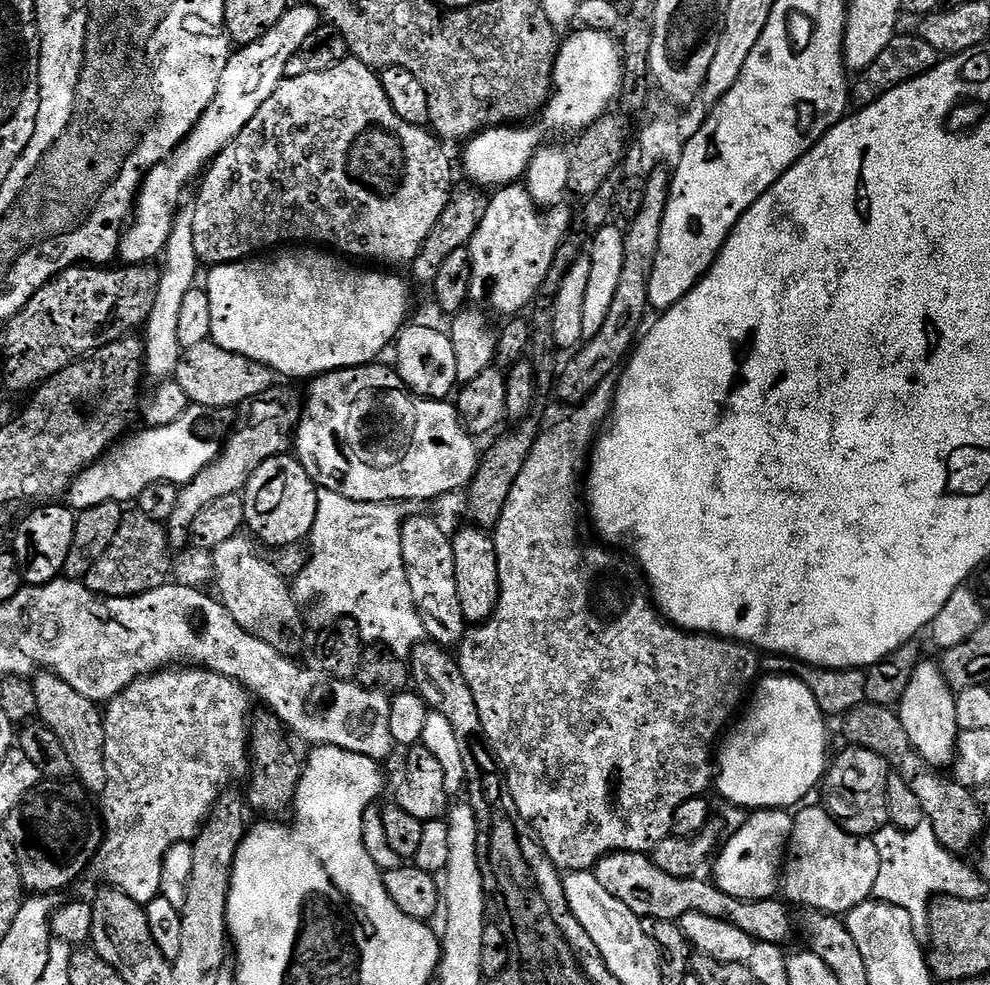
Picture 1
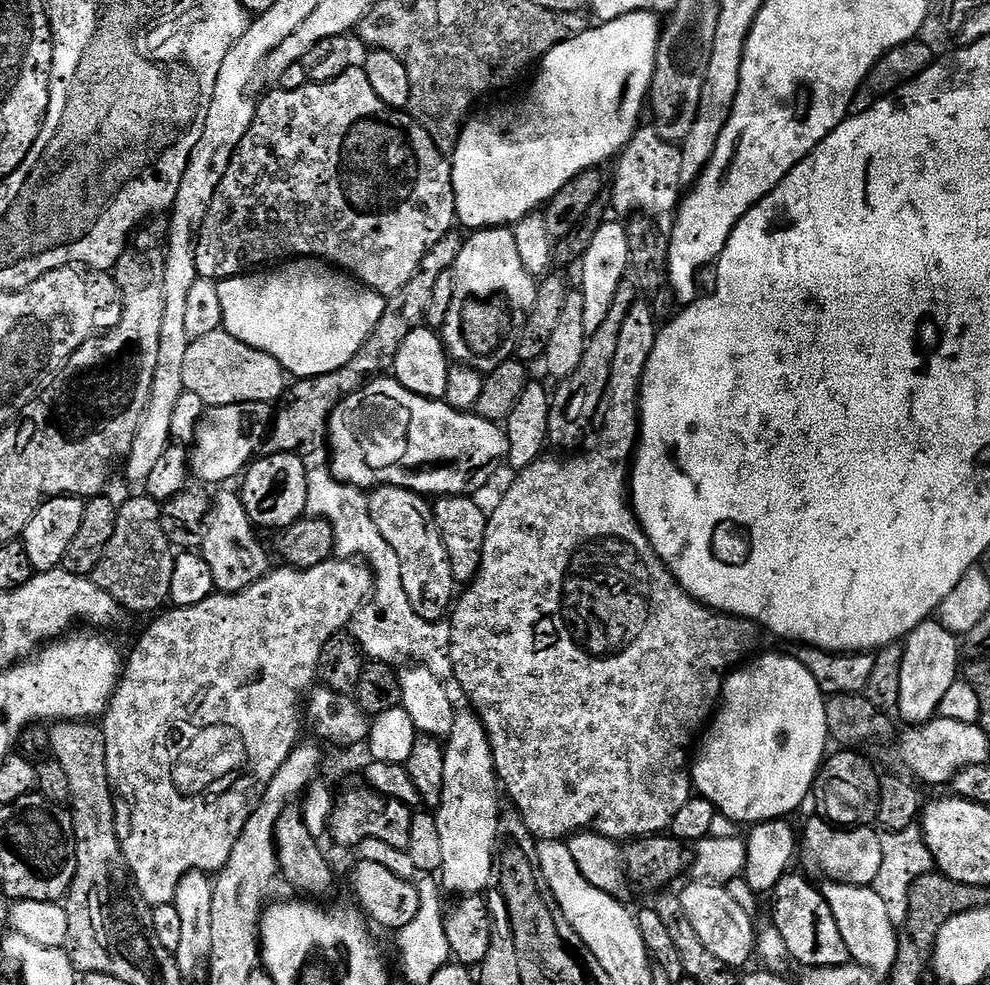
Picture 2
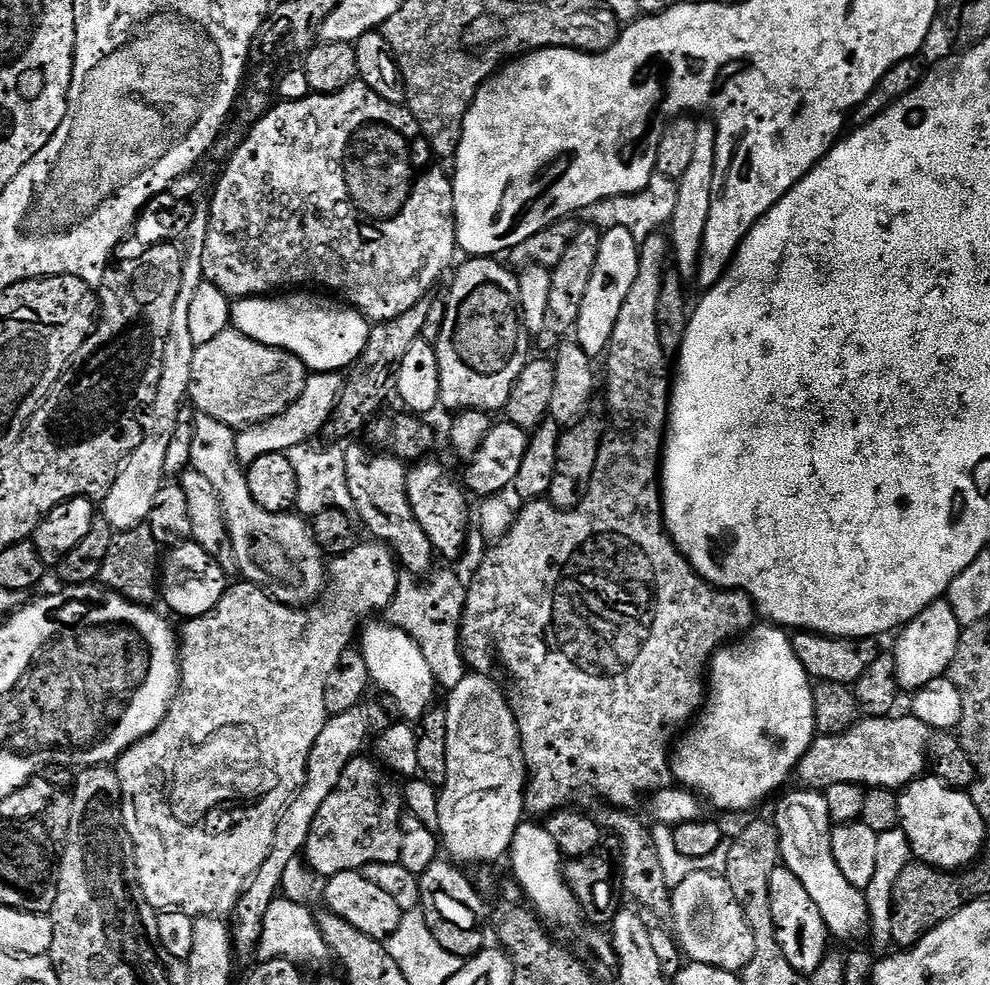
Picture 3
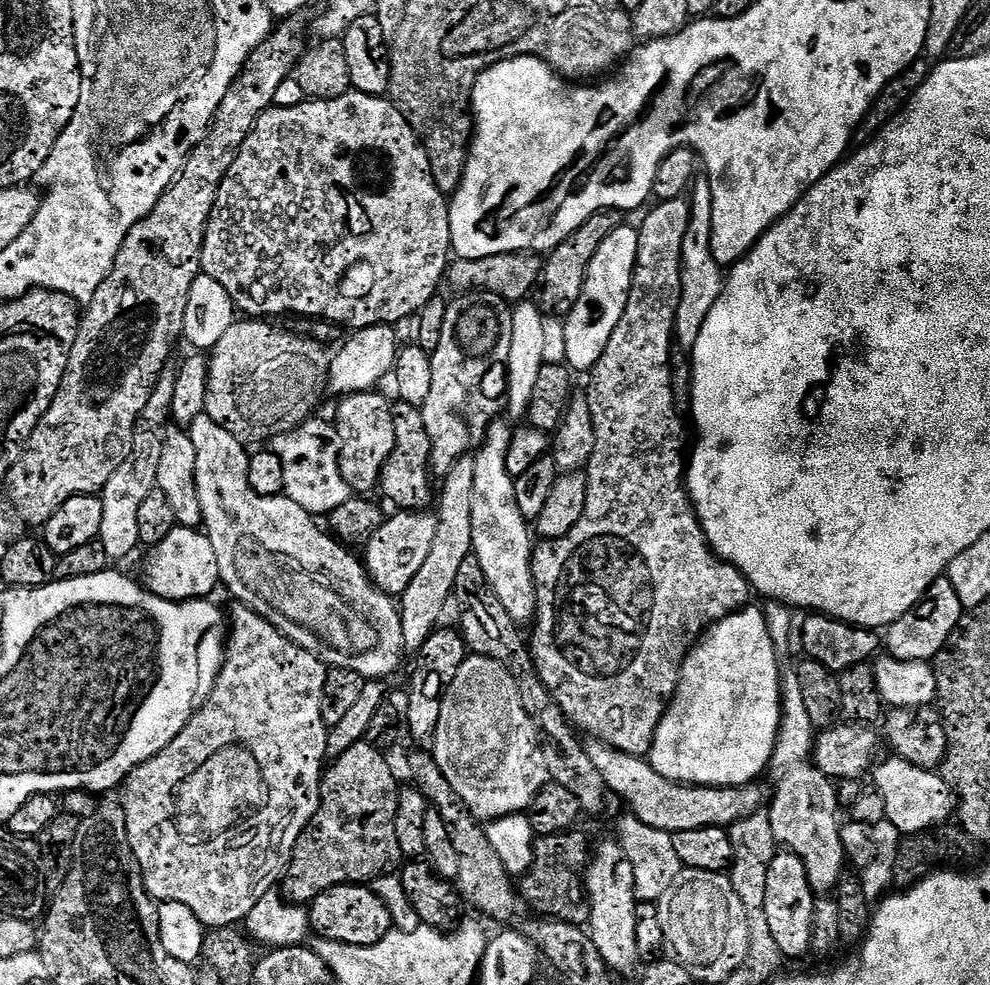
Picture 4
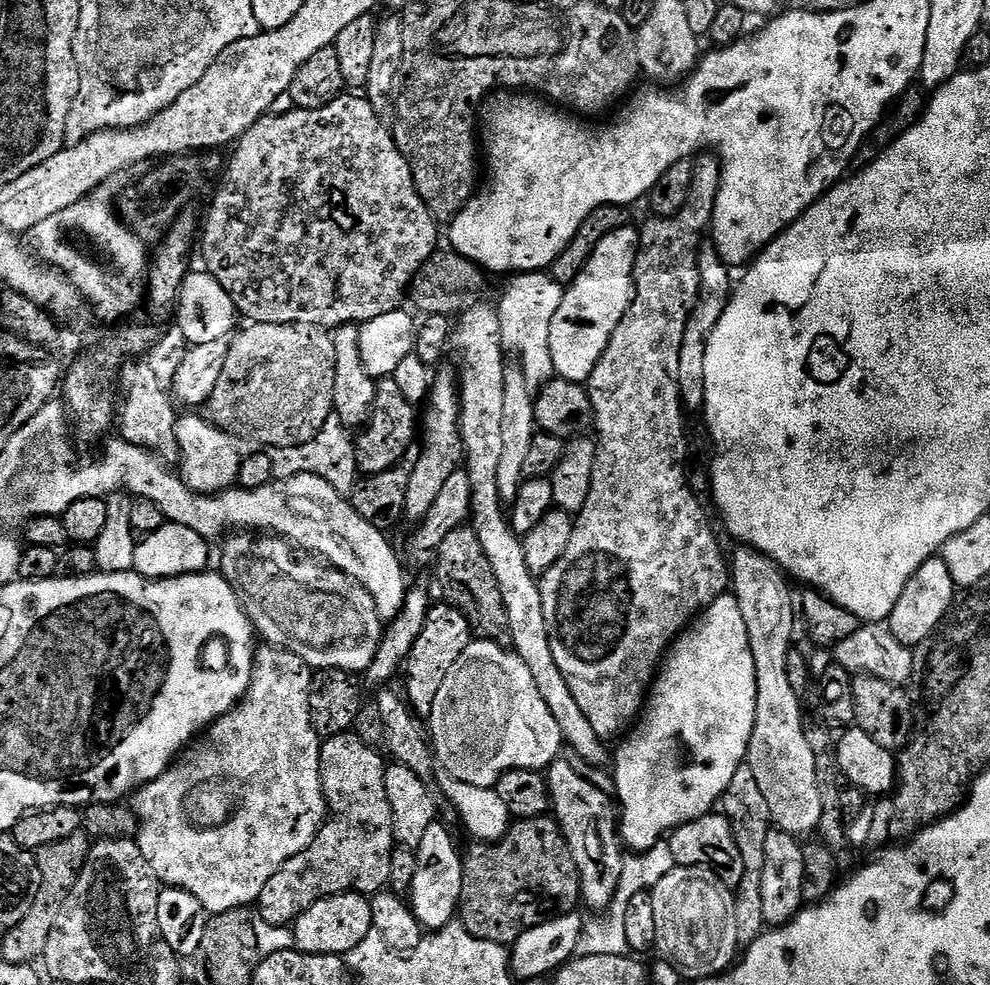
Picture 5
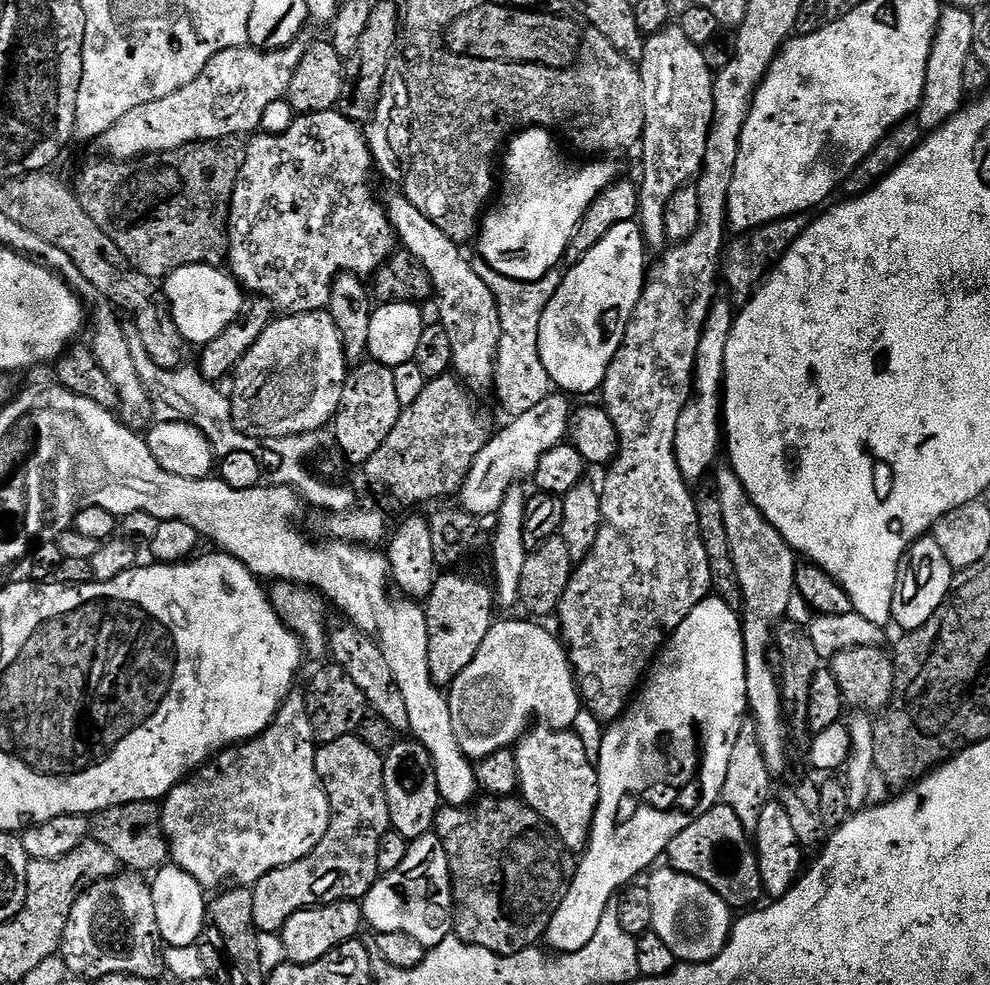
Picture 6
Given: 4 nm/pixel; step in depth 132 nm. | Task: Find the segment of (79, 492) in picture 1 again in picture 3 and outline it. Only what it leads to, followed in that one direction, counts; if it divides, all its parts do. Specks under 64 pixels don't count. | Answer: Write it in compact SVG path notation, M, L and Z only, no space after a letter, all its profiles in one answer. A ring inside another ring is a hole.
M317 372L309 375L302 394L280 416L275 416L265 424L254 424L236 432L236 461L241 466L253 464L258 458L275 452L287 453L299 443L317 439L327 425L343 388L345 377L338 372Z

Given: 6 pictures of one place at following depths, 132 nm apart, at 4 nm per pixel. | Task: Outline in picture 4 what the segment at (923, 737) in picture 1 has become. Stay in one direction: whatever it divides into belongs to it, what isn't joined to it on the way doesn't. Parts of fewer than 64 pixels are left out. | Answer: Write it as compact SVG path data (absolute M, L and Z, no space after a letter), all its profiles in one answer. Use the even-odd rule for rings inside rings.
M946 578L933 582L926 594L902 618L898 618L886 629L887 655L899 660L935 661L937 654L946 646L950 634L964 617L965 608L958 602L958 593Z

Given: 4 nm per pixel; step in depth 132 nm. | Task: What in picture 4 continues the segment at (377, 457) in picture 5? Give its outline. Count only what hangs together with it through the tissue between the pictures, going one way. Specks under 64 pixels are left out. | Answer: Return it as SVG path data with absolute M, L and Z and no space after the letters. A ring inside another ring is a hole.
M397 403L392 409L394 420L394 431L397 434L397 444L394 446L393 453L390 454L389 460L386 461L384 468L381 470L379 478L379 491L384 491L384 496L395 507L400 510L424 510L429 507L428 503L433 503L434 488L432 492L432 483L434 477L432 475L432 463L430 462L430 450L432 443L430 442L430 434L426 434L426 422L422 418L420 408L414 404Z

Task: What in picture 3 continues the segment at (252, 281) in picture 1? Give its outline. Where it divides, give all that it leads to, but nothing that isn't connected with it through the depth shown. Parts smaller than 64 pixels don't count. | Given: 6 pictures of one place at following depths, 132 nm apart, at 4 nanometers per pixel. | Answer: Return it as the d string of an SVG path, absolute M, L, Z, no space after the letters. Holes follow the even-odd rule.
M292 290L287 294L269 296L245 296L232 304L230 324L237 332L246 334L246 338L262 342L262 346L281 348L284 352L294 354L304 363L309 373L343 373L351 369L362 350L366 350L370 322L357 308L336 298L327 300L324 296L327 295L317 294L312 290Z

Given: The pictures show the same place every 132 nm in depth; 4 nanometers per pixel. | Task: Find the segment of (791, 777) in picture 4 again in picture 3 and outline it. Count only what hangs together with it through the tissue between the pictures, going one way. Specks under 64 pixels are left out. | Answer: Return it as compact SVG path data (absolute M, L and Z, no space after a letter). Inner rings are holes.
M796 790L792 792L780 804L780 809L776 812L774 823L776 833L780 836L780 858L783 867L790 869L794 878L806 886L806 894L814 898L814 906L822 914L826 922L829 933L840 940L852 940L855 936L860 936L863 932L867 933L870 928L868 918L868 903L861 889L855 888L846 880L839 869L838 862L835 861L834 854L831 852L831 831L834 827L827 812L827 798L825 793L820 790Z

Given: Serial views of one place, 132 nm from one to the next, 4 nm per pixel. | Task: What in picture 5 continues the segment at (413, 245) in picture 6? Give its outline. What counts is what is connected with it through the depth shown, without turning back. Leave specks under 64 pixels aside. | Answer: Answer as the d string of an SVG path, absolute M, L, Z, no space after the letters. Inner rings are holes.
M477 302L471 308L465 308L459 313L452 330L450 341L451 351L456 352L460 359L458 372L458 391L460 394L460 432L464 437L464 458L466 471L470 478L472 491L472 514L470 526L478 534L478 542L482 542L482 550L486 550L486 558L490 558L490 566L494 566L494 578L498 578L498 590L502 590L502 602L506 602L508 611L508 636L511 647L524 659L530 674L534 674L534 683L538 686L538 694L542 694L542 702L550 706L550 714L554 714L554 722L564 735L564 743L573 748L588 764L609 763L610 752L604 749L605 741L594 734L594 726L586 722L586 714L574 702L574 694L570 694L570 686L566 686L566 678L562 678L562 670L558 670L558 662L554 662L554 650L550 650L550 634L546 626L546 614L542 610L542 594L537 577L533 576L530 566L526 566L526 554L521 537L510 523L505 501L498 494L498 465L502 458L502 409L506 395L506 378L504 369L506 349L501 339L499 314L492 304Z

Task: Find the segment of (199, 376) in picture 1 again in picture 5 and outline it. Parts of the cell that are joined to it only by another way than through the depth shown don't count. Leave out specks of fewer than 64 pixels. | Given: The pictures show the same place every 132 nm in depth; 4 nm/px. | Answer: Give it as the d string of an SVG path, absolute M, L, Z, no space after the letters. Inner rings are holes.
M249 323L248 328L241 327L239 331L231 337L232 345L230 354L226 354L226 366L222 366L222 378L218 378L218 386L214 386L214 394L207 402L207 411L216 427L224 429L229 436L244 440L253 440L256 446L288 447L297 448L301 444L310 443L323 430L324 423L333 413L332 403L334 402L335 384L335 352L334 342L331 335L325 329L315 328L309 324L253 324Z

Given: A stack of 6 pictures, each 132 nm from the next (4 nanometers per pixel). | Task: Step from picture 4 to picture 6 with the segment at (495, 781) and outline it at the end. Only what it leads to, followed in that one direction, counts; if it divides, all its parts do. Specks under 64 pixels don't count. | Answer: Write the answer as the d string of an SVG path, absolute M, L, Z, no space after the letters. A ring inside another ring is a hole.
M497 619L486 638L482 638L482 646L478 646L474 662L470 662L470 666L466 666L466 670L462 670L462 674L458 674L458 678L454 678L447 689L454 738L458 738L458 746L473 762L485 760L487 756L501 752L503 748L512 748L529 731L533 723L532 715L541 716L544 719L541 721L549 728L568 730L582 713L580 689L576 686L576 674L568 663L568 649L558 639L555 631L547 632L536 625L539 623L523 619Z

